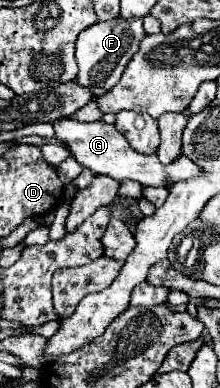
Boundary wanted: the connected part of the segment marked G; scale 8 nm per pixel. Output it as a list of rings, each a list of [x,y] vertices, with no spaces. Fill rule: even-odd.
[[[59,119],[53,123],[55,127],[55,139],[59,143],[65,145],[65,149],[69,151],[69,155],[83,167],[87,167],[93,175],[107,175],[113,177],[117,181],[123,179],[131,179],[141,183],[143,187],[165,187],[167,177],[177,183],[189,177],[195,177],[201,173],[201,169],[189,161],[187,157],[177,157],[175,163],[171,165],[163,165],[159,163],[157,155],[141,155],[137,153],[133,147],[129,147],[129,143],[125,141],[125,137],[117,131],[115,125],[107,125],[103,121],[95,121],[95,123],[83,123],[77,119]]]

